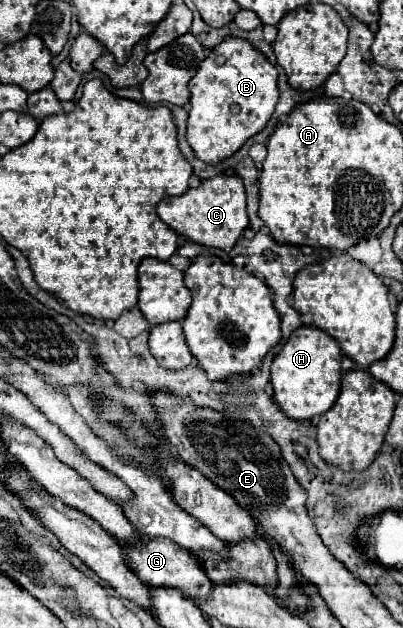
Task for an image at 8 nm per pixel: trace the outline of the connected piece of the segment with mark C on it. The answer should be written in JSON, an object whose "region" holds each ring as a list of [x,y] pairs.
{"region":[[[217,174],[209,180],[203,180],[197,188],[189,188],[181,196],[163,198],[157,206],[157,214],[165,224],[169,224],[187,240],[229,252],[249,224],[245,204],[245,186],[241,178]]]}

